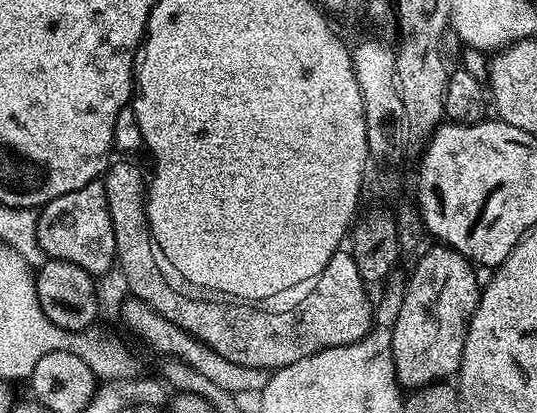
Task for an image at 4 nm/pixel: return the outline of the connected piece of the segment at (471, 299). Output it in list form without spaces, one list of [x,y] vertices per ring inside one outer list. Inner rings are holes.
[[[434,244],[431,250],[423,249],[418,254],[410,278],[405,279],[406,291],[400,304],[400,316],[392,332],[392,360],[396,364],[396,376],[399,386],[413,392],[441,383],[446,377],[457,375],[462,363],[464,340],[468,332],[470,317],[476,312],[480,285],[476,270],[462,254],[450,247]]]

